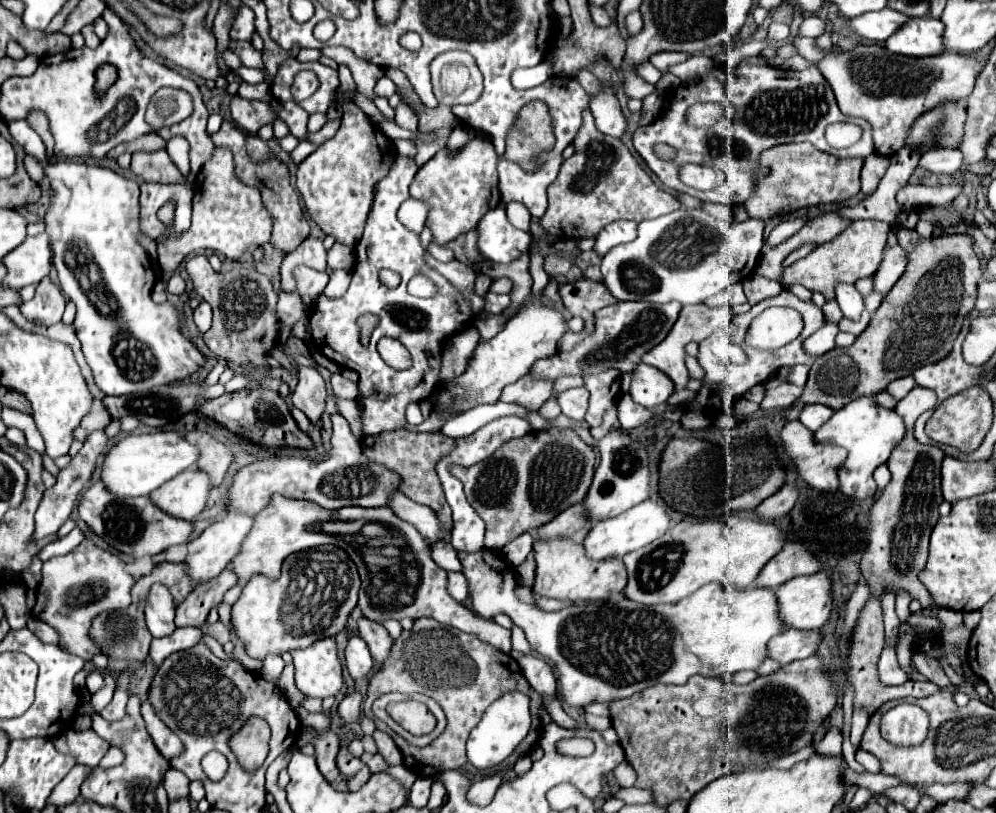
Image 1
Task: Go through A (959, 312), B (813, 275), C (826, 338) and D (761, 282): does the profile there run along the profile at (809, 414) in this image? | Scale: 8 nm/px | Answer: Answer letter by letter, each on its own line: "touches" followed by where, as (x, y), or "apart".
A: touches (821, 404)
B: apart
C: apart
D: apart

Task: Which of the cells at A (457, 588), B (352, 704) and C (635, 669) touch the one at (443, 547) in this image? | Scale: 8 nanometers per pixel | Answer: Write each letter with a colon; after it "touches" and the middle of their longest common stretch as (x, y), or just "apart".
A: touches (453, 570)
B: apart
C: touches (459, 561)

